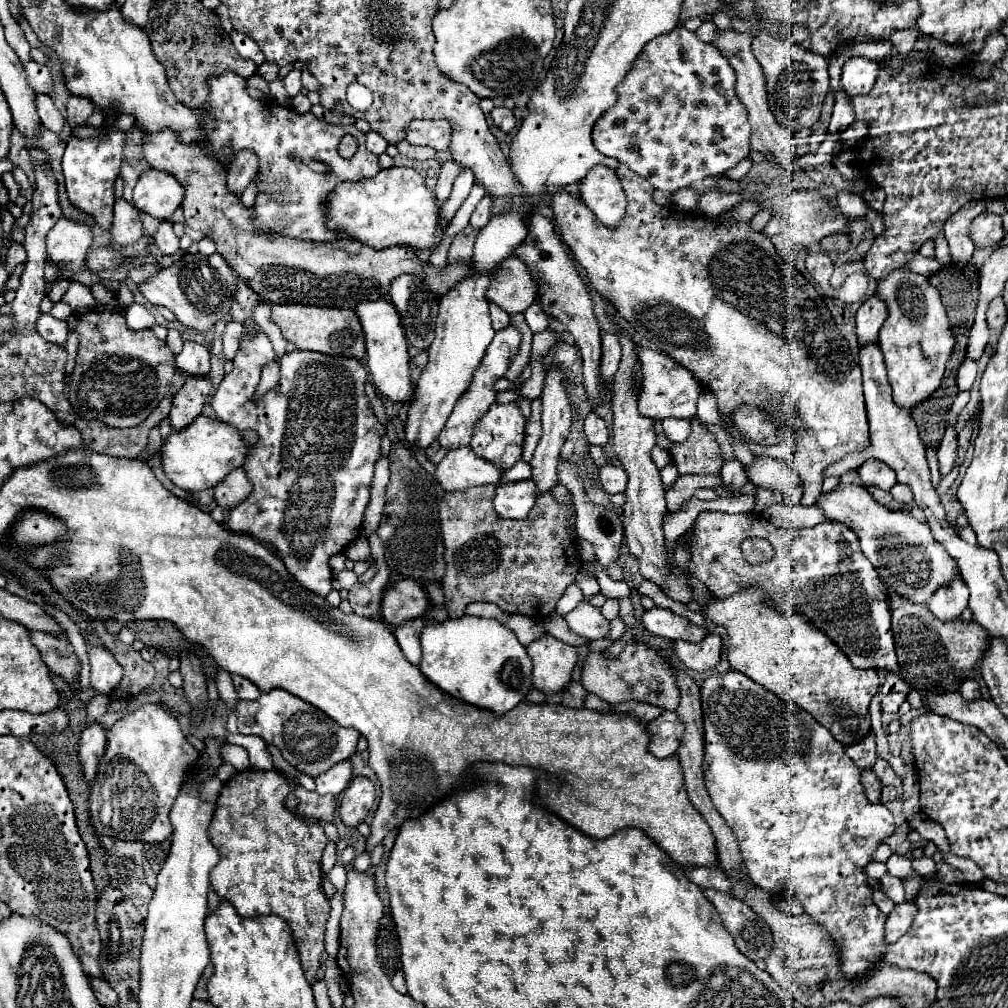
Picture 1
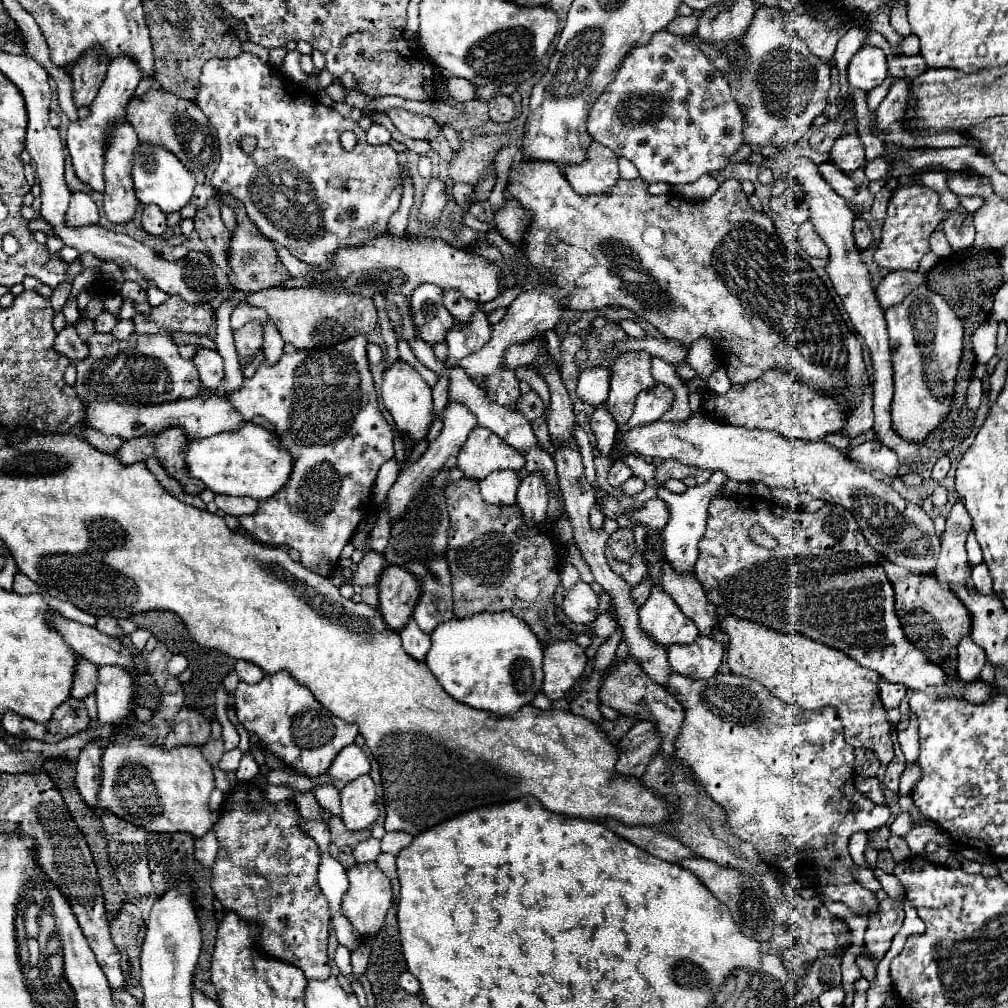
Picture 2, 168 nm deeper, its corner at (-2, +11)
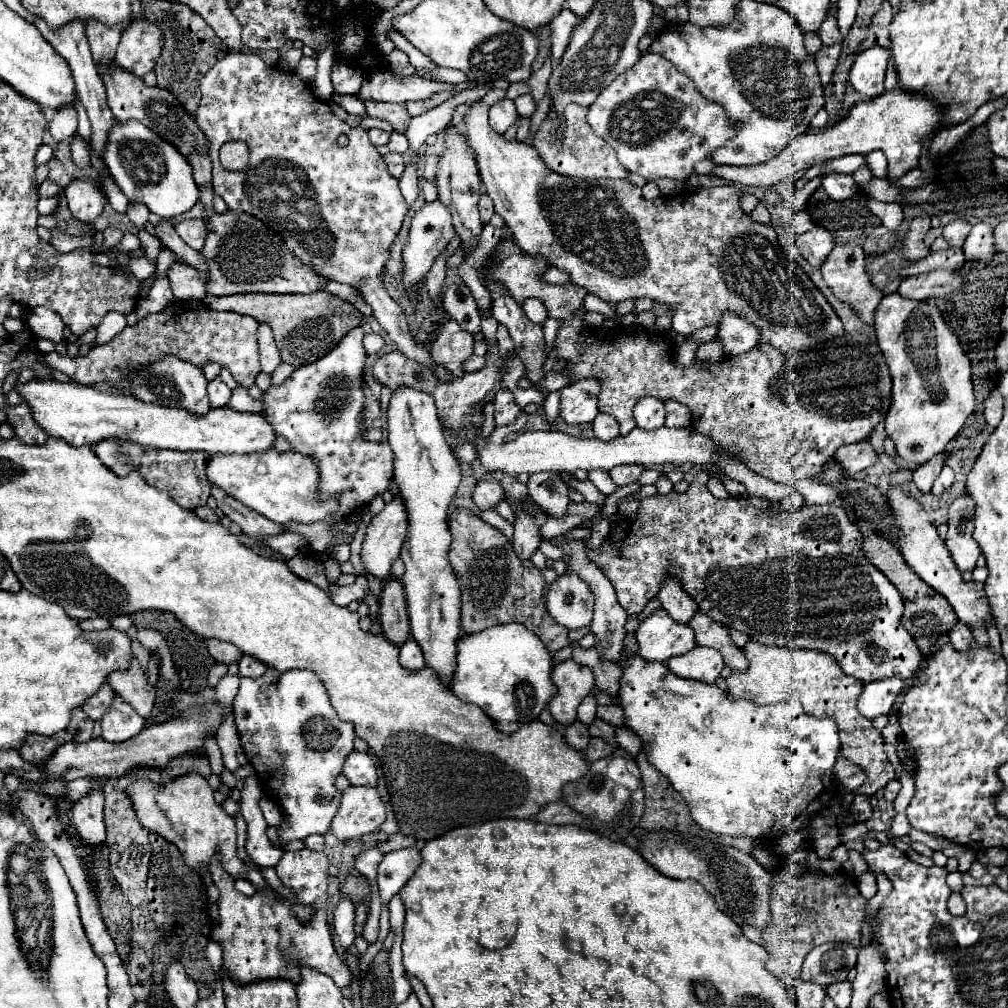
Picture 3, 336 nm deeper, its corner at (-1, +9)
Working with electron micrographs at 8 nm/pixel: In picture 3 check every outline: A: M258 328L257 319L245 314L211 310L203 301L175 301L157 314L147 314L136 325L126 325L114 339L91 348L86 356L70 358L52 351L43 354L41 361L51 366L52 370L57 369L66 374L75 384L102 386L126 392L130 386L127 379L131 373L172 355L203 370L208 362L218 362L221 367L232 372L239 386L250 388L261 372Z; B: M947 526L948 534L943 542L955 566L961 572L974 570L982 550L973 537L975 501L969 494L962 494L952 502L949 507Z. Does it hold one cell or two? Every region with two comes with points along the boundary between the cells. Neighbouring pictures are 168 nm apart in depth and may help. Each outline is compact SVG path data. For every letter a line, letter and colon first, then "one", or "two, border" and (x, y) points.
A: one
B: one

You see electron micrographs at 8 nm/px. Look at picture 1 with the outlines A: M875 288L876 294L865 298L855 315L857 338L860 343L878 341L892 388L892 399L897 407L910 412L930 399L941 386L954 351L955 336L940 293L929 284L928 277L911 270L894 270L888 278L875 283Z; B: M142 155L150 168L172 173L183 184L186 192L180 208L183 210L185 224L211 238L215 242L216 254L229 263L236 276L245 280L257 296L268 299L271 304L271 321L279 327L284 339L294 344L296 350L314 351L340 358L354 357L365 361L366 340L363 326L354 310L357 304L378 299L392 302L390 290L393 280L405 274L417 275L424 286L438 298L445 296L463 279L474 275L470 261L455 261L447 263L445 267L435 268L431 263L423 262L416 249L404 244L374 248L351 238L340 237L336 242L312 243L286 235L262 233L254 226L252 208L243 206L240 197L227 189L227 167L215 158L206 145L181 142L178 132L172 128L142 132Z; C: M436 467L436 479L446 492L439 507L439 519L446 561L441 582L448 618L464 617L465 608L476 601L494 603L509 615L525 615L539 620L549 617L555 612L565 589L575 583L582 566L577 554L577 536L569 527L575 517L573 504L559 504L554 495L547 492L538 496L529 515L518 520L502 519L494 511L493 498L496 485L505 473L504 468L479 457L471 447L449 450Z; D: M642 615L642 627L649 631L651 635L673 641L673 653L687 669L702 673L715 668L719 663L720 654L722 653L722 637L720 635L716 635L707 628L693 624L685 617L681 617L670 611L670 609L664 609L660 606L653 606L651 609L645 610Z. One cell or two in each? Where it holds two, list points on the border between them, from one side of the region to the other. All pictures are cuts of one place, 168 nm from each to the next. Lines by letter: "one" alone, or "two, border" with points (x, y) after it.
A: two, border (875, 294), (885, 303), (887, 308), (887, 316), (878, 330), (878, 340)
B: two, border (271, 304), (299, 303), (353, 309)
C: two, border (495, 486), (487, 483), (469, 486), (463, 490), (446, 492)
D: two, border (709, 630), (696, 643), (682, 639), (674, 642)

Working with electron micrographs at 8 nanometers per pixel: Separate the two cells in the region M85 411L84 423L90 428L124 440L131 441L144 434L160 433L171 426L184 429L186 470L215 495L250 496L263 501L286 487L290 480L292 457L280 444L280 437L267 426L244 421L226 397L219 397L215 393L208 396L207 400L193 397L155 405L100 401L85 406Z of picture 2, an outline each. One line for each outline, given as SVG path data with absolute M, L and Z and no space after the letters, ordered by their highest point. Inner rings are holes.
M215 393L208 396L207 400L193 397L155 405L119 403L115 400L100 401L85 406L85 411L84 423L90 428L95 428L105 435L115 435L130 441L144 434L160 433L171 426L184 429L186 439L203 439L219 432L236 431L237 428L242 427L244 422L229 400Z
M244 421L236 431L219 432L203 439L186 439L183 452L190 476L203 482L215 495L250 496L257 501L270 499L280 488L286 487L292 471L291 454L280 444L280 437L267 426L259 426L251 421Z

